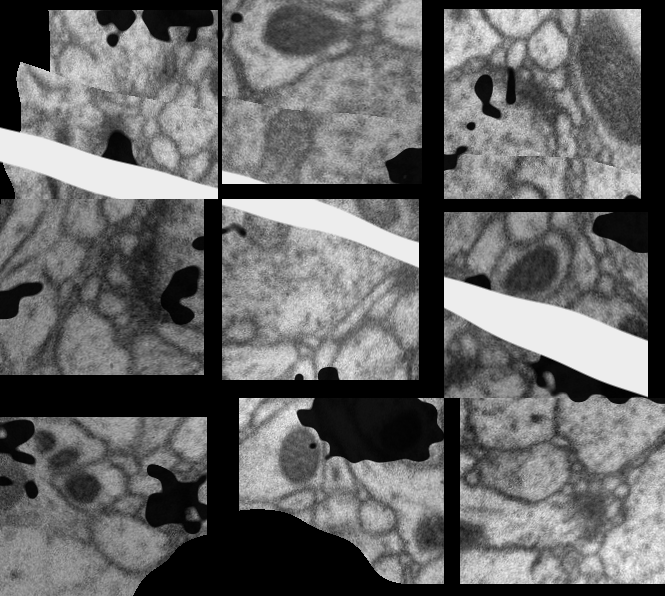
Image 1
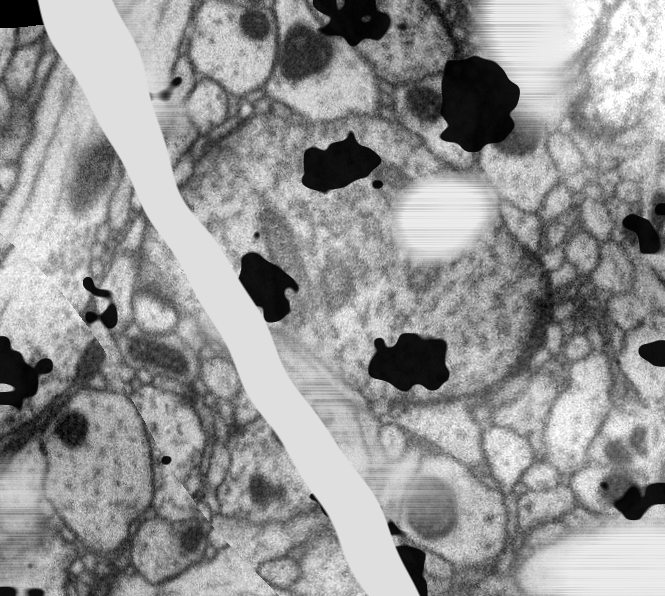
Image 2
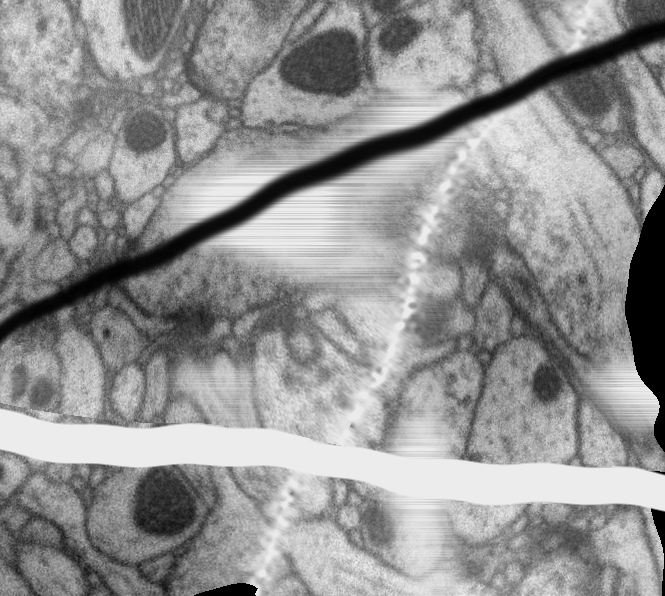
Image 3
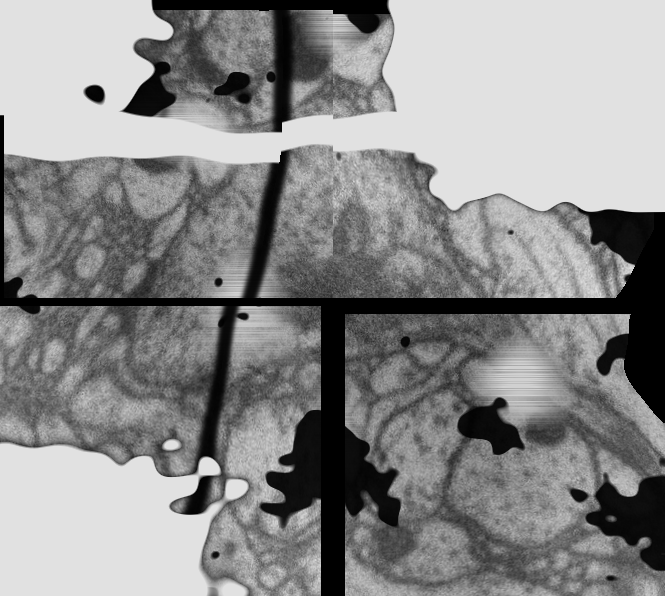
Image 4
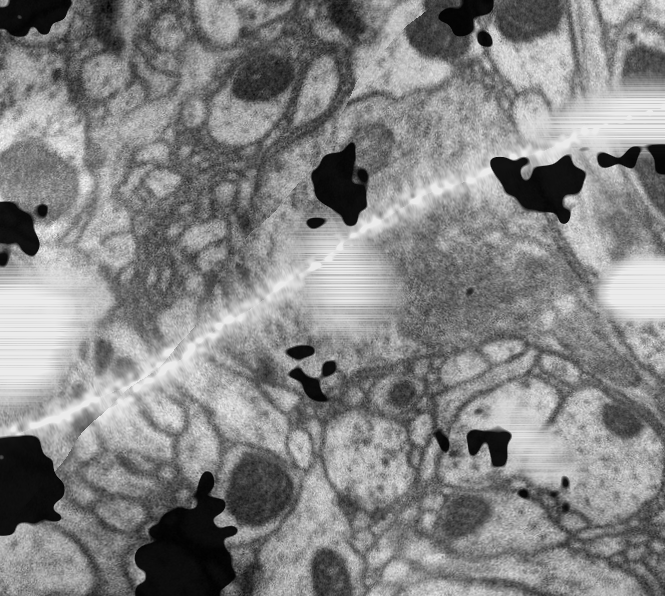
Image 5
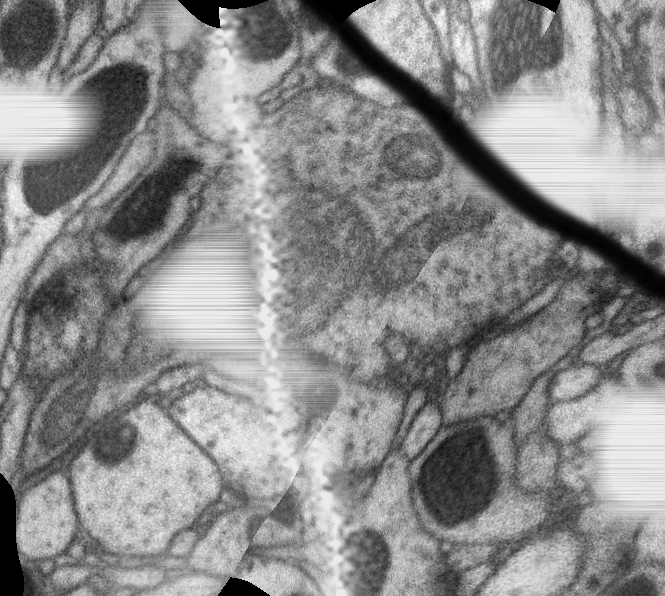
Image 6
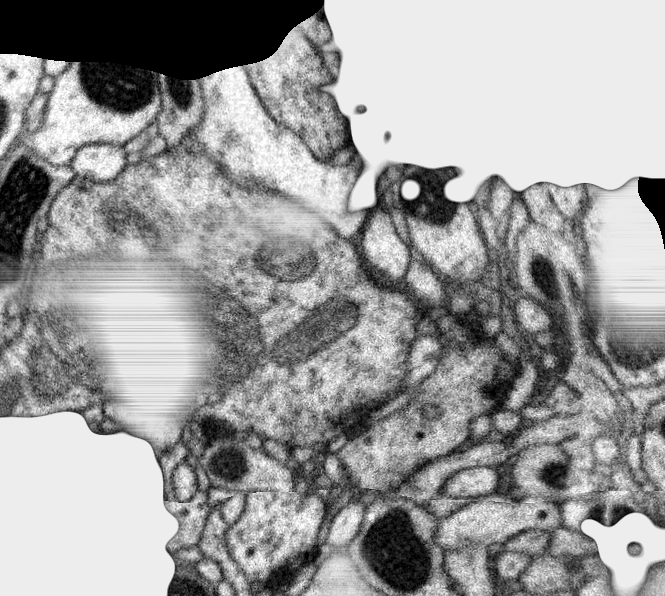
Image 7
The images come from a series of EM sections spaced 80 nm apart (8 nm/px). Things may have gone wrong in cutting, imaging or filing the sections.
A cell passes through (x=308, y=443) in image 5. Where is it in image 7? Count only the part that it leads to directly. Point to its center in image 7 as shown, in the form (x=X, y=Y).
(x=345, y=526)

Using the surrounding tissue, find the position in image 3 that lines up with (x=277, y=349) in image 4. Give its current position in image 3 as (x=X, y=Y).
(x=291, y=280)

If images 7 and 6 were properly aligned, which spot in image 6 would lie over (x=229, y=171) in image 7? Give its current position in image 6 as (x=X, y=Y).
(x=366, y=86)

